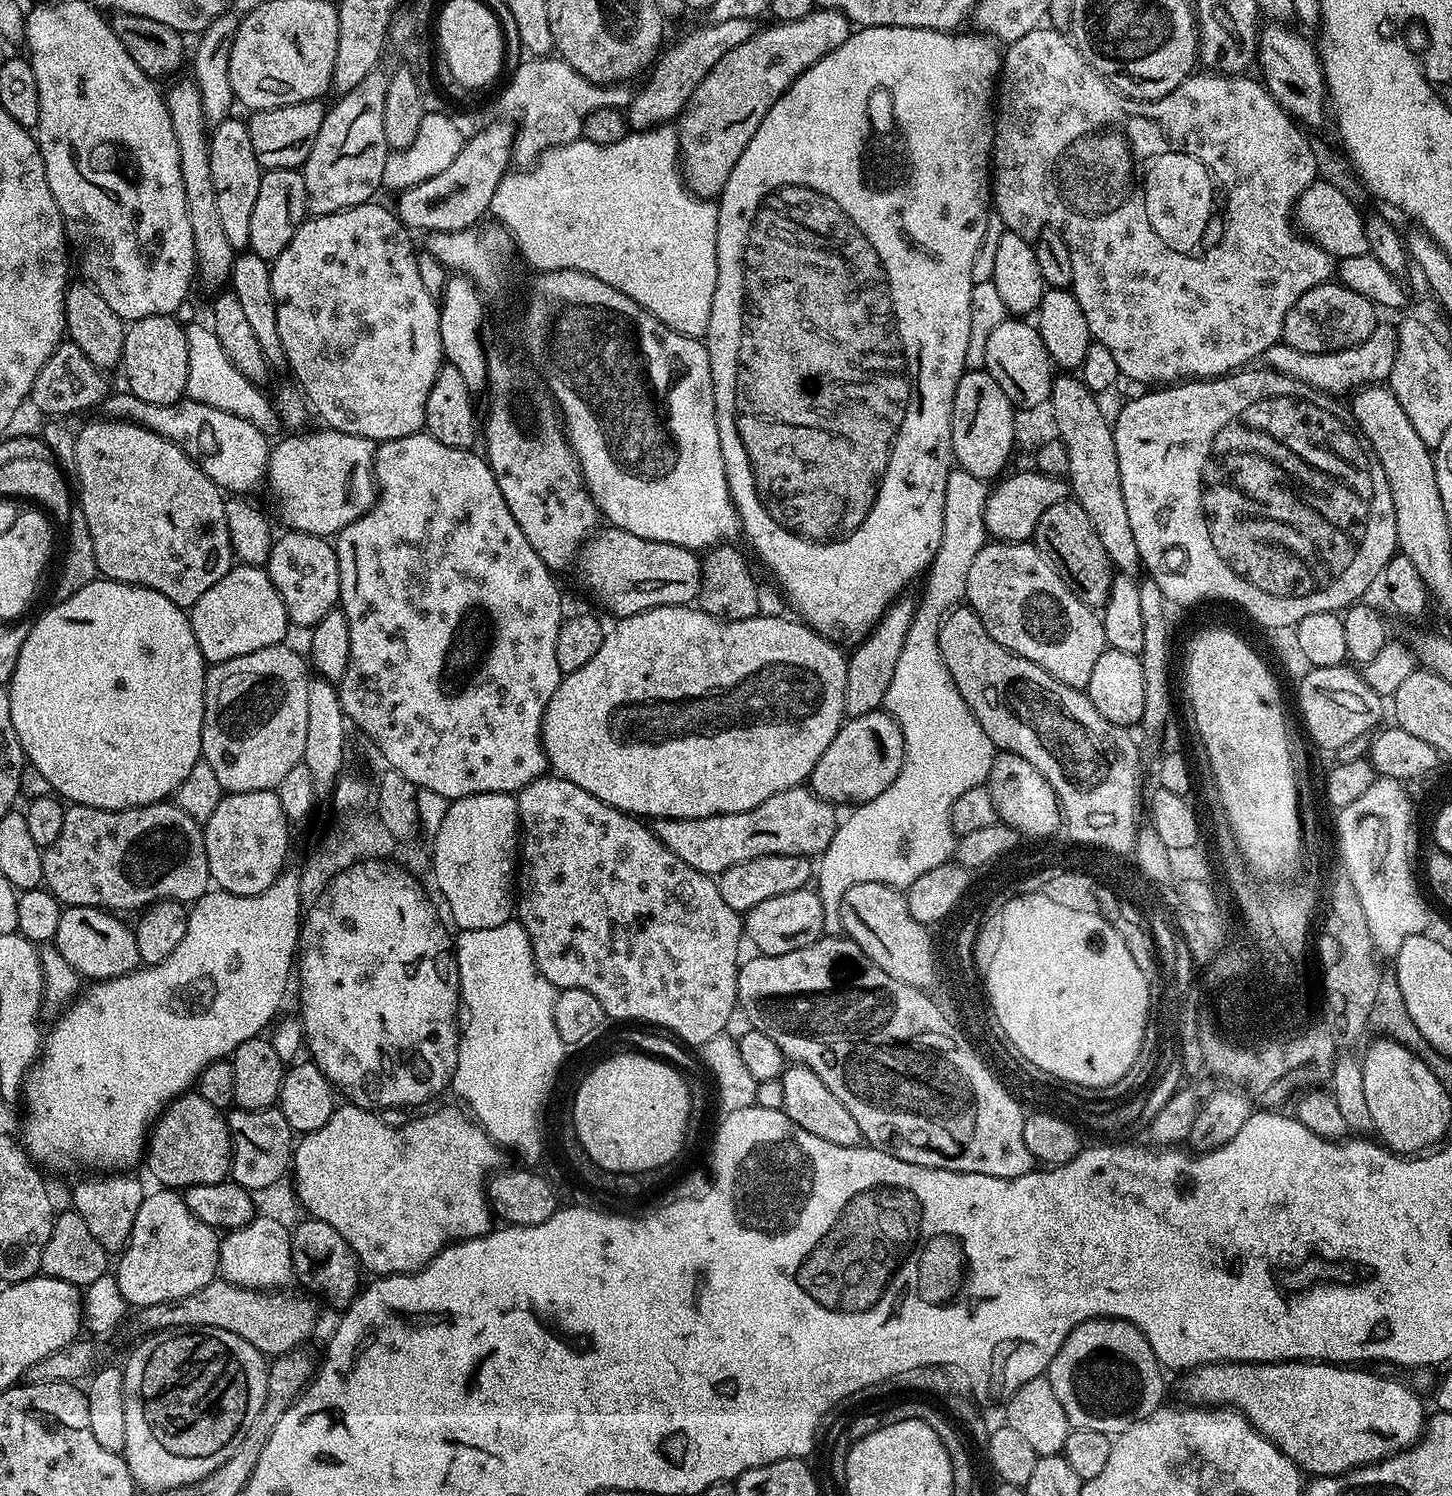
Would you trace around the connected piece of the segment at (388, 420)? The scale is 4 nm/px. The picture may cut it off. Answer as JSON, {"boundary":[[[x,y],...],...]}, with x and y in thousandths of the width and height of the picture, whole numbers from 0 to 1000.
{"boundary":[[[254,135],[253,136],[247,136],[243,139],[240,139],[239,142],[231,142],[230,143],[225,143],[224,144],[215,144],[210,146],[205,154],[202,156],[202,159],[200,159],[200,164],[197,164],[197,167],[194,167],[194,170],[191,170],[190,174],[187,174],[187,180],[187,196],[189,197],[189,202],[190,203],[190,209],[191,210],[191,226],[194,226],[194,234],[196,235],[196,240],[198,245],[201,245],[201,249],[204,251],[203,256],[208,260],[209,264],[211,265],[211,269],[214,271],[218,275],[224,281],[227,287],[238,289],[238,290],[244,290],[244,291],[251,291],[253,294],[264,295],[265,294],[271,294],[271,293],[280,293],[284,291],[286,289],[292,286],[292,280],[293,279],[293,266],[296,266],[296,258],[299,258],[299,253],[302,253],[302,247],[306,243],[306,235],[304,234],[304,223],[302,221],[302,215],[303,215],[303,207],[302,205],[301,199],[293,197],[293,191],[291,191],[291,186],[288,184],[288,166],[284,164],[284,156],[278,152],[275,148],[275,145],[273,144],[269,138],[264,139],[260,135]]]}

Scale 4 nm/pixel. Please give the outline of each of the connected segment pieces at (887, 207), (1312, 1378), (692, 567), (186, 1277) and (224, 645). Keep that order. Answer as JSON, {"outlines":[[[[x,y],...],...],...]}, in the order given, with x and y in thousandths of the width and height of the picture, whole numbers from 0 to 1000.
{"outlines":[[[[592,19],[577,33],[569,36],[561,44],[554,49],[541,60],[530,71],[528,79],[519,87],[519,92],[511,100],[511,106],[503,114],[503,119],[494,132],[494,156],[493,157],[493,174],[494,186],[489,207],[489,215],[486,223],[486,229],[489,237],[489,247],[492,255],[492,269],[493,269],[493,281],[494,293],[497,298],[497,309],[500,311],[500,322],[504,331],[506,338],[510,344],[512,360],[518,363],[521,372],[532,382],[533,387],[537,390],[540,398],[548,406],[548,411],[553,416],[559,418],[565,425],[570,425],[574,429],[587,428],[592,429],[603,419],[606,411],[623,395],[623,393],[630,385],[636,386],[640,382],[645,368],[649,362],[649,346],[652,336],[652,320],[657,312],[656,303],[656,269],[662,251],[665,245],[665,231],[668,227],[668,199],[671,185],[669,178],[672,176],[672,170],[675,168],[675,162],[680,155],[680,142],[682,144],[682,108],[683,106],[683,93],[686,89],[685,85],[685,62],[687,59],[687,51],[690,47],[690,35],[687,27],[680,23],[658,24],[658,21],[647,21],[643,19]]],[[[886,909],[881,912],[829,912],[816,919],[818,920],[815,922],[815,930],[824,940],[851,941],[899,985],[904,984],[903,986],[906,988],[923,987],[969,971],[980,961],[982,954],[982,943],[978,936],[979,931],[975,927],[938,915],[903,909]]],[[[419,352],[417,354],[417,356],[415,354],[411,355],[410,358],[402,363],[395,375],[395,380],[397,380],[397,384],[399,384],[403,394],[417,408],[422,409],[422,412],[436,412],[448,406],[474,405],[481,399],[483,372],[477,367],[439,360],[428,353]]],[[[103,796],[98,806],[95,806],[88,832],[82,838],[83,843],[79,845],[81,862],[84,862],[85,870],[94,876],[128,868],[128,865],[139,862],[139,860],[149,855],[152,847],[152,827],[149,822],[131,811],[131,806],[128,806],[123,796],[107,796],[110,797]]],[[[167,376],[160,378],[149,390],[145,392],[145,394],[142,394],[142,397],[139,397],[139,400],[136,400],[136,402],[131,407],[131,414],[134,426],[137,429],[140,441],[144,445],[152,444],[154,441],[194,430],[196,427],[196,424],[198,424],[198,420],[200,420],[197,405],[191,394],[187,391],[187,387],[184,382],[182,380],[176,380]]]]}

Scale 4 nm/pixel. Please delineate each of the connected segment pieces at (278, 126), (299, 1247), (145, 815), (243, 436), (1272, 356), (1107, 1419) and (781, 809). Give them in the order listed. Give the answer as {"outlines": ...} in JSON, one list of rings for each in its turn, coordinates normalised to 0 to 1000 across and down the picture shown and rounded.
{"outlines":[[[[222,66],[211,67],[200,71],[176,74],[171,77],[174,78],[170,78],[172,98],[175,98],[175,106],[178,106],[180,113],[206,113],[209,111],[216,98],[216,92],[219,92],[219,87],[222,87],[225,74],[223,69]]],[[[209,814],[205,821],[200,822],[200,824],[200,838],[203,858],[207,858],[209,860],[207,862],[217,865],[221,870],[223,868],[229,874],[232,874],[232,876],[239,874],[242,871],[242,868],[249,863],[249,846],[245,842],[244,836],[241,836],[238,828],[236,828],[236,825],[230,822],[230,820],[217,814]]],[[[118,536],[101,537],[97,540],[82,540],[80,543],[59,537],[50,537],[45,539],[43,557],[40,557],[37,566],[30,568],[30,571],[30,593],[42,605],[50,607],[59,606],[72,608],[98,608],[110,602],[123,602],[129,606],[137,602],[145,594],[140,553]]],[[[87,261],[79,262],[72,265],[70,268],[72,279],[90,281],[120,295],[155,330],[174,330],[171,329],[183,323],[186,294],[180,286],[169,282],[169,279],[164,279],[156,274],[129,266],[120,270],[107,270],[98,269],[98,266]]],[[[950,215],[937,230],[933,230],[921,235],[897,235],[891,234],[891,231],[882,229],[873,233],[869,241],[877,249],[882,249],[888,253],[899,255],[899,258],[908,262],[917,259],[915,264],[923,266],[926,264],[923,259],[927,263],[930,263],[932,261],[928,259],[928,257],[934,261],[934,254],[939,254],[941,258],[942,258],[942,251],[945,251],[945,258],[950,257],[948,251],[951,251],[953,255],[955,255],[960,245],[963,231],[962,220],[959,217]]],[[[762,881],[743,885],[731,897],[720,918],[738,955],[756,956],[767,961],[800,941],[801,918],[792,897],[789,897],[782,886]]],[[[552,525],[528,533],[521,540],[506,544],[487,545],[477,548],[452,547],[452,559],[478,582],[493,587],[510,575],[516,575],[530,571],[564,573],[572,566],[576,557],[576,541],[562,531],[559,526]]]]}

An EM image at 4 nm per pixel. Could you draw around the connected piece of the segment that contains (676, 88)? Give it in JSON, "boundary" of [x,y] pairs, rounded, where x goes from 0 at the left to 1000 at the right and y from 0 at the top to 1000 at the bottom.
{"boundary":[[[503,12],[501,15],[488,15],[486,19],[478,19],[466,29],[461,29],[452,37],[446,49],[446,54],[444,55],[444,59],[436,64],[435,69],[431,73],[433,86],[445,88],[448,86],[454,86],[456,83],[465,81],[474,72],[478,60],[481,60],[483,52],[489,49],[494,39],[503,36],[506,31],[511,31],[511,28],[516,27],[521,20],[522,16],[520,13]]]}

